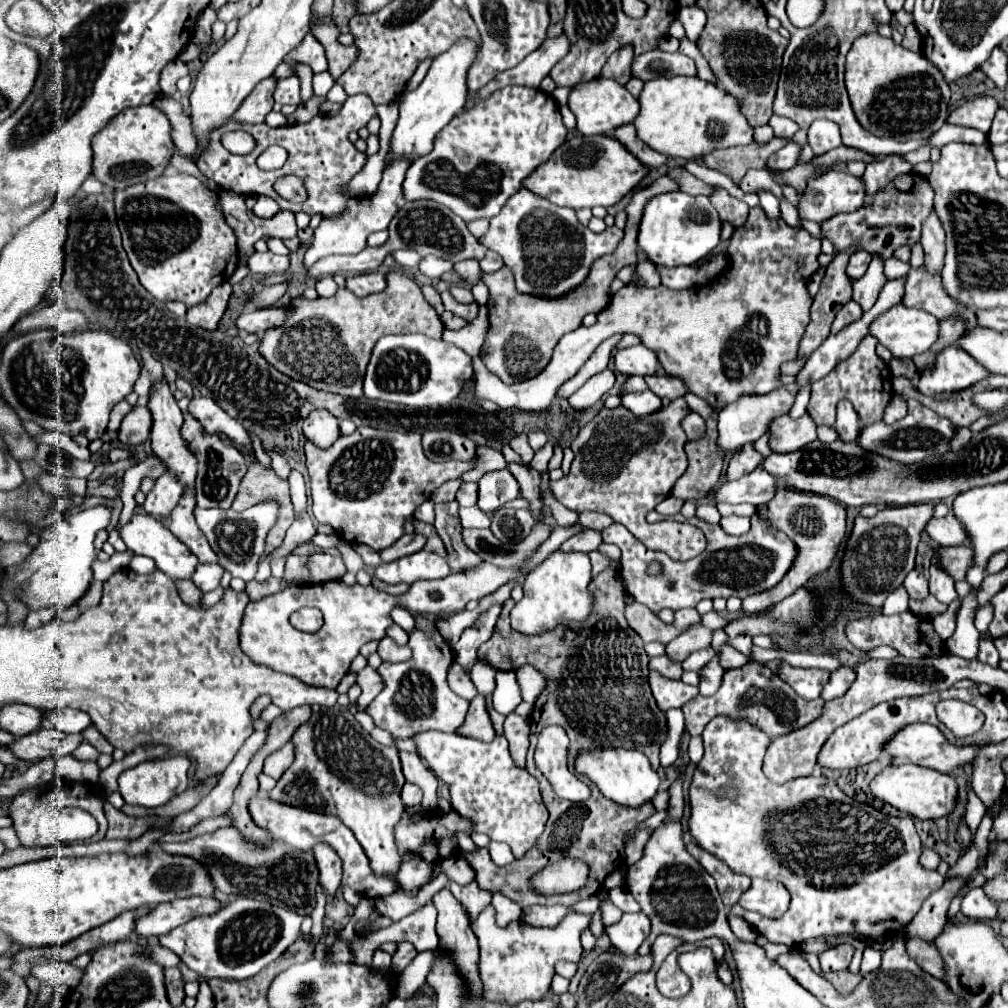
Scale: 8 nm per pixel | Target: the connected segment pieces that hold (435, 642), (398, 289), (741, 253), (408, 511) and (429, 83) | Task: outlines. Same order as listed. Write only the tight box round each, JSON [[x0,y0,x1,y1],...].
[[366,614,468,740],[260,272,444,396],[474,208,820,412],[304,428,472,550],[386,38,480,162]]

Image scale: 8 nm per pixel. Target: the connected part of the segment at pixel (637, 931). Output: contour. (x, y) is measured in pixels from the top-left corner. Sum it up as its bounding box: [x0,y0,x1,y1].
[606,912,650,956]

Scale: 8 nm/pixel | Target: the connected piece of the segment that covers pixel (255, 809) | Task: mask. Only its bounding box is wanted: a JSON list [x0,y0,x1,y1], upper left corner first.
[248,796,394,900]

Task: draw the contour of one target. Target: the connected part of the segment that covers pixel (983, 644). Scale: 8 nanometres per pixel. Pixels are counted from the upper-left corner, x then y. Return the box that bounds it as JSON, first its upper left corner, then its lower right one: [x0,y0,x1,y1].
[978,638,1000,666]

